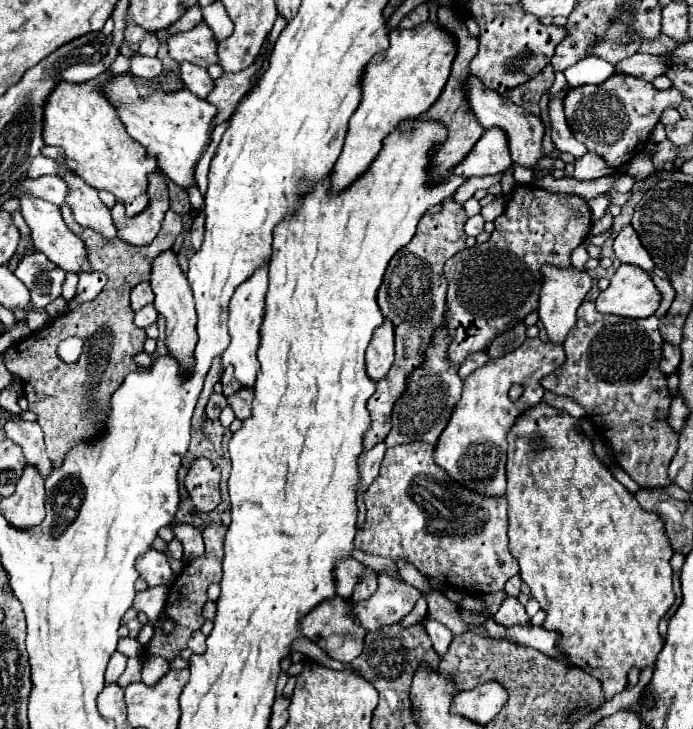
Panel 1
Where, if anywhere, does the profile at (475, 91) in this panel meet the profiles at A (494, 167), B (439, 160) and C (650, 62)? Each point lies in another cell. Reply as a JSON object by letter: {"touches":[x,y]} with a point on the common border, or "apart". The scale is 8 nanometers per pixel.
{"A":{"touches":[507,139]},"B":{"touches":[469,105]},"C":"apart"}

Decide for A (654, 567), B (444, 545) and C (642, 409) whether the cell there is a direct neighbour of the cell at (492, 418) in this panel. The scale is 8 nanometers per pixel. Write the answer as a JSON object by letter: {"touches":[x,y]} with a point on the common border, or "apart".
{"A":{"touches":[507,444]},"B":{"touches":[460,481]},"C":{"touches":[554,369]}}

